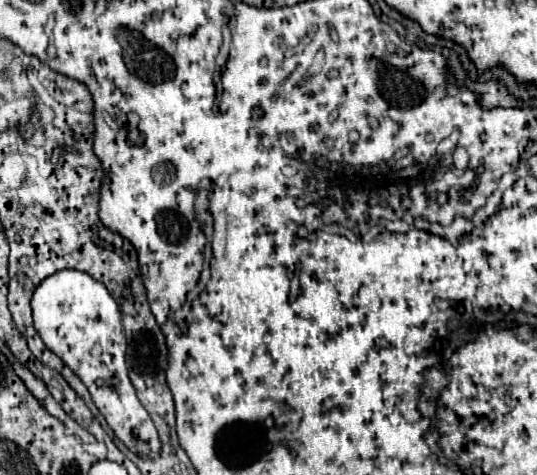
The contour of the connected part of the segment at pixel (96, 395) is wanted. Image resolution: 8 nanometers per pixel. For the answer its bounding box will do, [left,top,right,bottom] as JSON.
[31,269,161,457]

